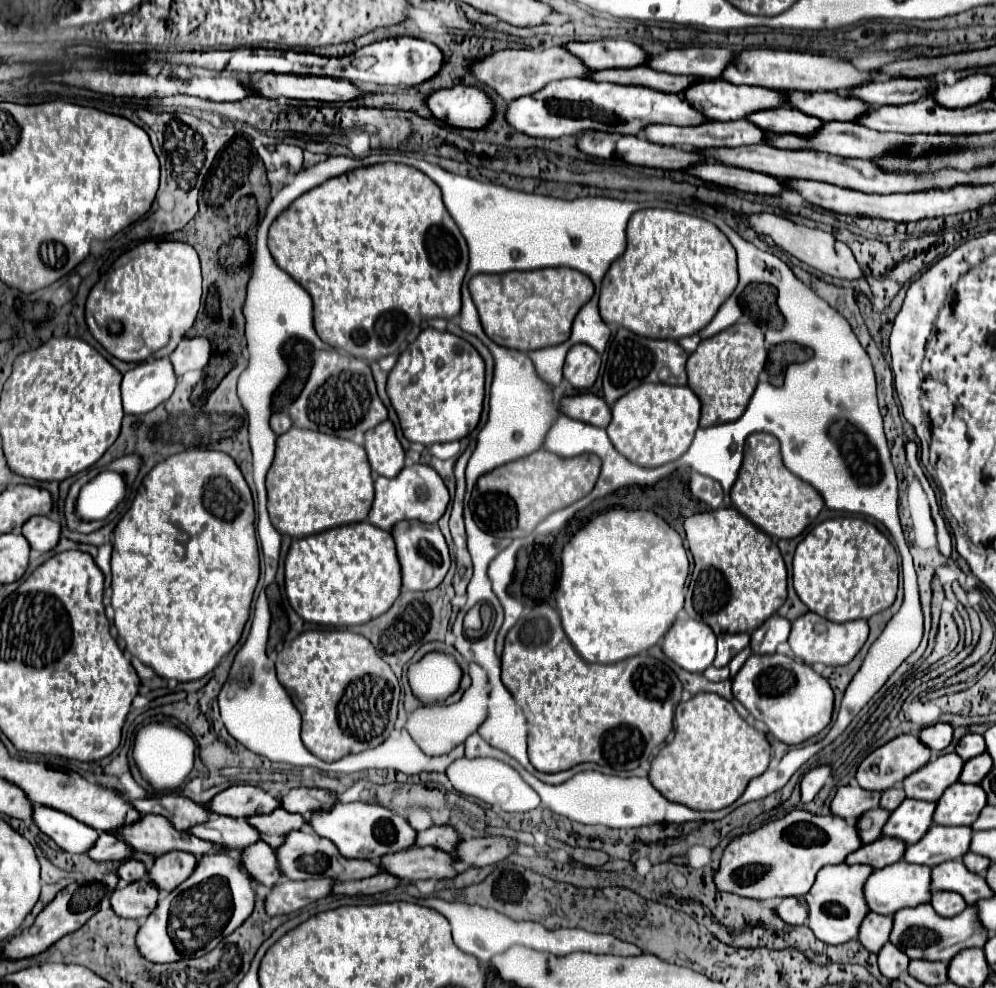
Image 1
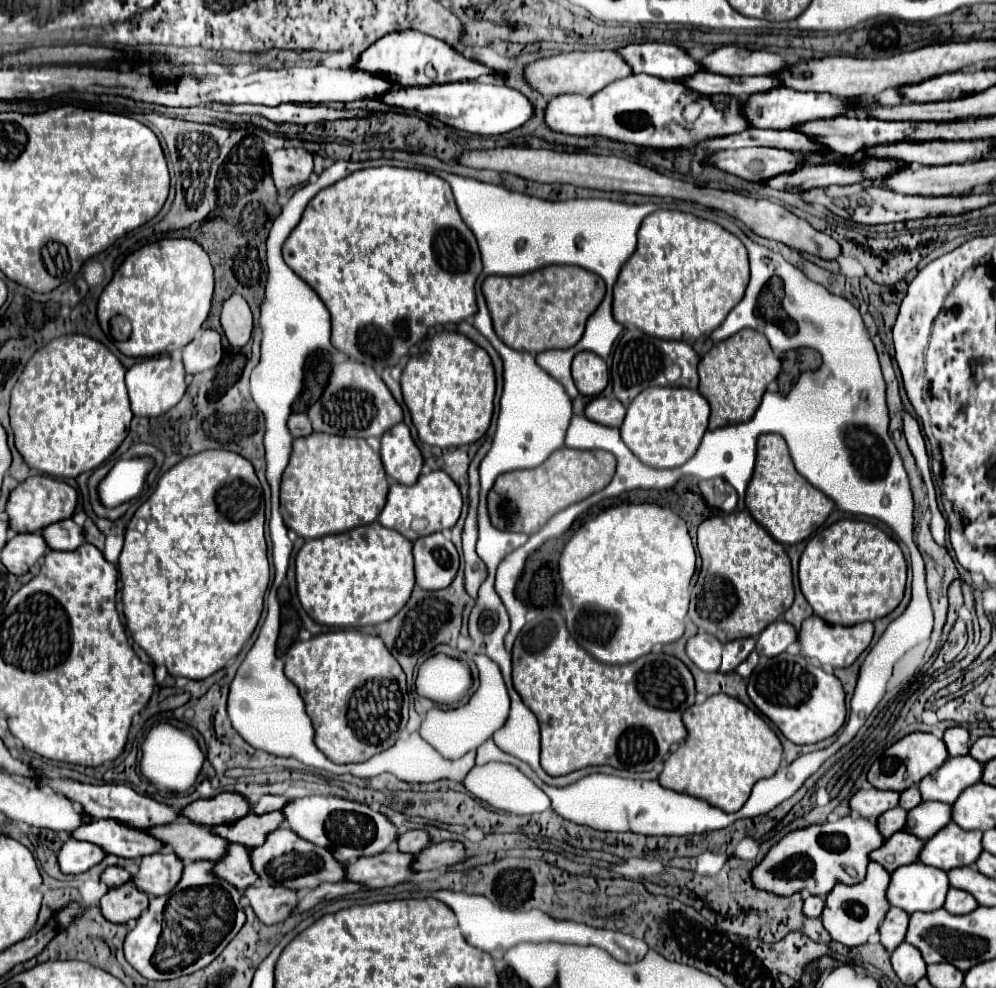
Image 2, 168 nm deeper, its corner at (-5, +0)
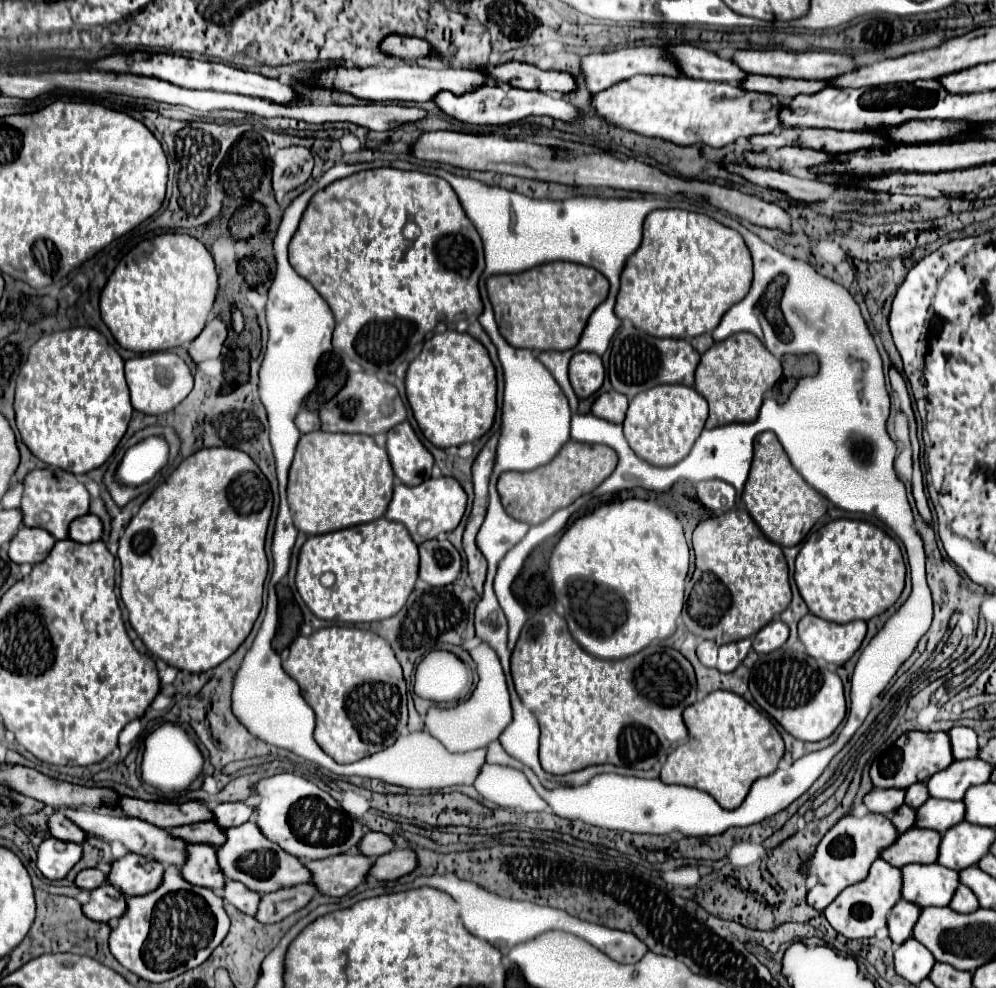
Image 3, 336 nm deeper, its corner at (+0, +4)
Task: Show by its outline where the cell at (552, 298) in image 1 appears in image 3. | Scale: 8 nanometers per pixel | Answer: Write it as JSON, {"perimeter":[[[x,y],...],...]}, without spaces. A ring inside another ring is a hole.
{"perimeter":[[[549,262],[521,274],[497,274],[485,282],[501,336],[515,348],[569,350],[579,342],[591,312],[607,298],[609,284],[595,270],[575,262]]]}

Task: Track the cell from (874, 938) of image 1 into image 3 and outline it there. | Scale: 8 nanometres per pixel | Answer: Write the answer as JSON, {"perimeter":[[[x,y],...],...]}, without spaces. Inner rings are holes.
{"perimeter":[[[899,900],[887,918],[887,928],[889,928],[889,938],[893,944],[903,944],[907,938],[911,938],[911,930],[915,926],[915,920],[919,918],[919,906]]]}

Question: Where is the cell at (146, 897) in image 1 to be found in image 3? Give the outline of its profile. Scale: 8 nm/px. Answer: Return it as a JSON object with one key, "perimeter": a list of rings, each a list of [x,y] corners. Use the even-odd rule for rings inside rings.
{"perimeter":[[[103,884],[91,892],[91,900],[83,906],[87,918],[95,922],[109,922],[113,918],[121,918],[127,910],[127,898],[113,884]]]}

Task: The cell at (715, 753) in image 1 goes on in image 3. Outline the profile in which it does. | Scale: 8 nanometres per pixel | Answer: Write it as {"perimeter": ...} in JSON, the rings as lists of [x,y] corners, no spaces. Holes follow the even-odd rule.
{"perimeter":[[[711,692],[683,710],[689,736],[665,760],[659,780],[693,786],[713,796],[723,808],[741,806],[751,784],[775,772],[783,756],[783,740],[767,716],[731,692]]]}

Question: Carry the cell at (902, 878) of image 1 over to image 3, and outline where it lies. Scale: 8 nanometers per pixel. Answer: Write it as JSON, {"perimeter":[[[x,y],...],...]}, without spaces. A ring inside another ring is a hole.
{"perimeter":[[[937,862],[907,864],[901,868],[901,874],[901,898],[917,904],[919,908],[947,906],[959,884],[959,874],[955,870],[947,870]]]}

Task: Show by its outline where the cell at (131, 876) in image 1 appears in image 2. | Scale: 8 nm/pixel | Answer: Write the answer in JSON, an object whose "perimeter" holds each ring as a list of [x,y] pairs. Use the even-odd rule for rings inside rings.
{"perimeter":[[[110,866],[102,872],[100,880],[110,886],[110,888],[116,888],[116,886],[122,886],[126,882],[130,882],[130,874],[124,870],[124,868],[118,868],[118,866]]]}

